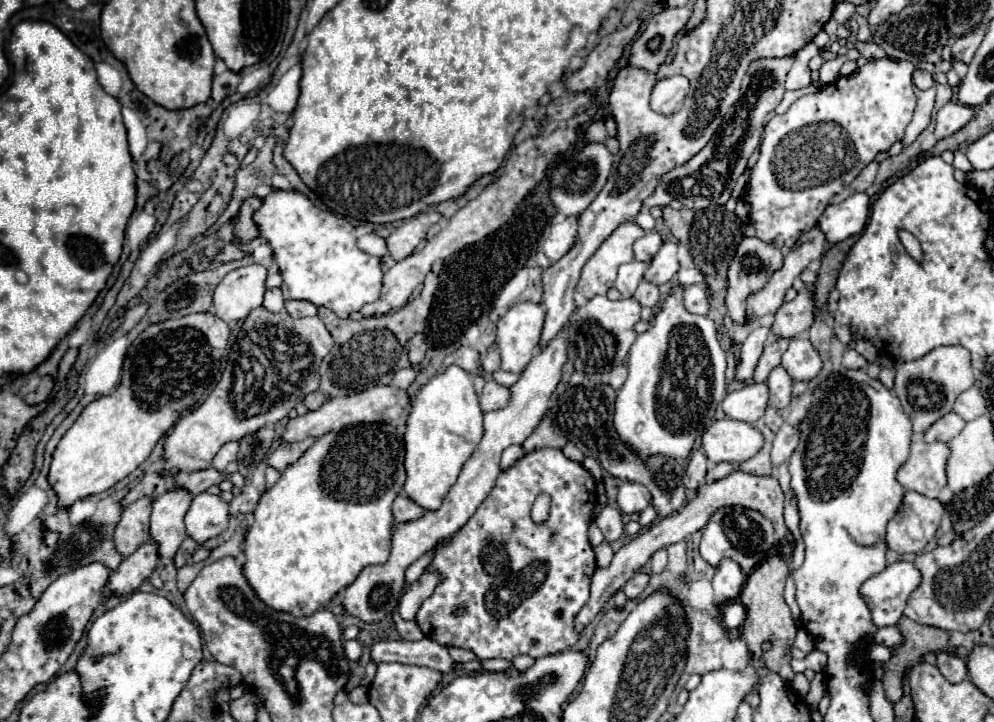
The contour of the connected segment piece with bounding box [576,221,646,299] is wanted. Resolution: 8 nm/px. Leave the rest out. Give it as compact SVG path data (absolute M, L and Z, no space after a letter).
M632 221L620 225L586 261L576 291L586 299L592 299L596 295L606 295L606 291L614 287L618 267L634 259L632 251L634 241L644 235L646 231Z

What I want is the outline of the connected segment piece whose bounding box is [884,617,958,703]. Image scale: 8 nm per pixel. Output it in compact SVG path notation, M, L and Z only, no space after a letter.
M902 617L898 621L898 627L902 635L906 637L906 643L892 653L890 661L884 663L884 689L886 697L896 703L900 701L904 689L902 679L904 675L916 665L922 663L922 657L926 653L950 653L958 655L956 649L950 645L950 635L944 633L944 629L932 629L928 625L920 625L908 617Z

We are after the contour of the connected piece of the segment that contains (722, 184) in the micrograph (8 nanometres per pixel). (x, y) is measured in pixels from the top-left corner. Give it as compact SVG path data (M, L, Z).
M794 57L760 59L760 61L756 61L756 63L752 65L754 71L752 71L750 79L752 79L754 75L760 75L760 81L758 81L756 85L750 81L750 87L742 93L740 101L732 107L732 113L728 113L728 117L724 117L720 129L714 133L714 137L708 141L708 145L706 145L698 155L694 155L688 163L684 163L684 165L668 171L668 173L664 173L664 175L658 179L658 185L656 185L654 193L652 193L648 199L644 199L642 205L644 205L646 209L652 209L654 205L664 207L664 205L668 205L668 203L674 201L674 199L680 201L682 205L686 205L688 209L706 209L706 207L710 207L710 205L724 205L724 203L730 199L730 193L732 193L732 189L734 189L734 185L736 185L736 179L746 171L746 161L748 161L748 157L750 157L750 155L754 153L754 149L760 145L766 115L768 115L770 111L774 111L774 109L778 107L778 103L782 101L782 97L784 97L784 81L786 81L788 69L792 67L792 61L794 61Z

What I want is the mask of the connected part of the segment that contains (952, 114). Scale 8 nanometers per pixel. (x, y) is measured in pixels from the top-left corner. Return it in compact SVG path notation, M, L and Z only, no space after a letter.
M946 103L936 117L936 139L944 139L966 127L976 115L974 107L968 105L956 105L956 103Z

